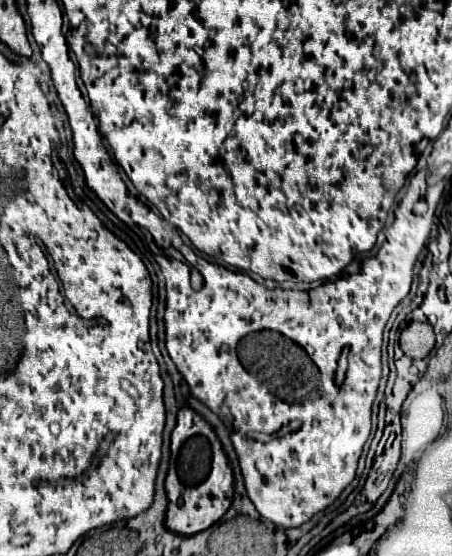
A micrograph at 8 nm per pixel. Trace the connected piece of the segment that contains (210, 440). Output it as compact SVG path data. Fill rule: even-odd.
M192 409L178 411L178 423L172 431L170 469L166 475L166 529L178 535L196 535L214 525L230 507L234 477L214 429Z

